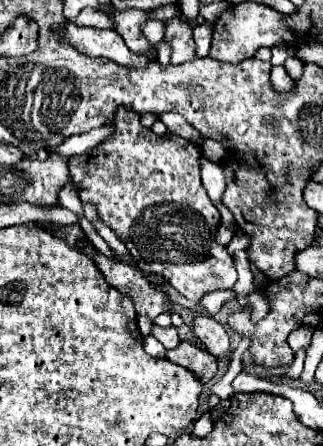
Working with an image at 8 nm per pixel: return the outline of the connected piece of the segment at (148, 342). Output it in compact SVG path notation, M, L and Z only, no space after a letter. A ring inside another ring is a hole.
M153 336L145 338L145 352L154 358L165 358L166 355L166 349Z

